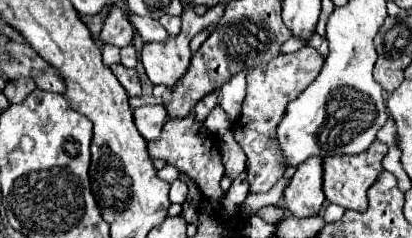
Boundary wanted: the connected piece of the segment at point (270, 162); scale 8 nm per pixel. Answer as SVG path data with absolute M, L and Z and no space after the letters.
M305 45L295 53L277 55L277 59L271 59L269 63L255 67L247 75L247 97L243 101L243 113L233 125L233 133L247 155L251 193L267 193L283 177L285 167L281 165L275 127L281 123L287 103L293 97L301 95L315 81L321 67L323 57L313 47Z

